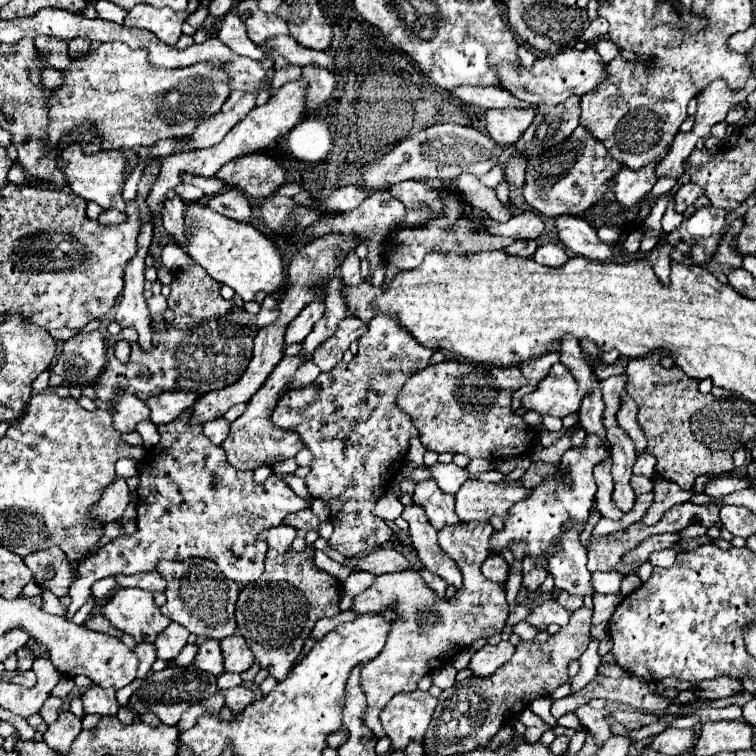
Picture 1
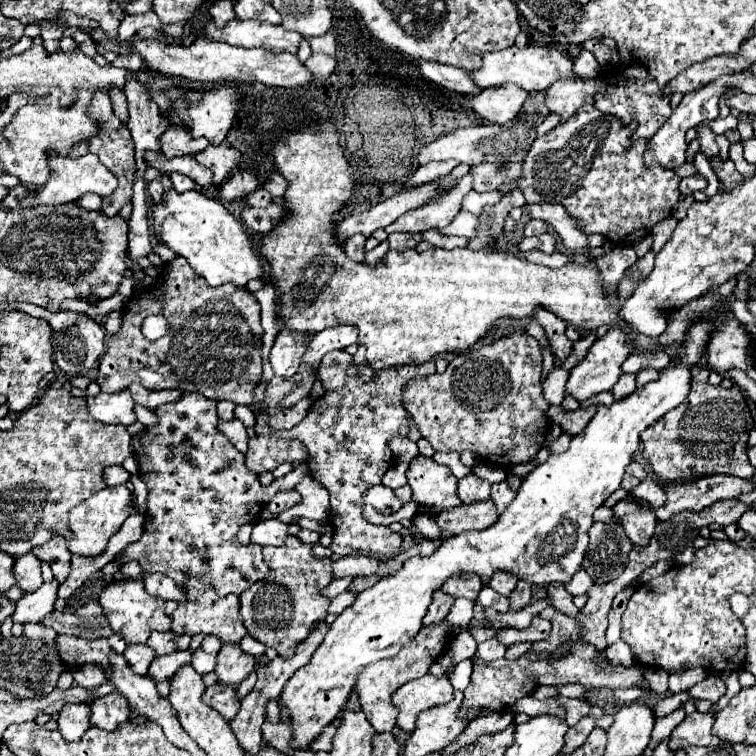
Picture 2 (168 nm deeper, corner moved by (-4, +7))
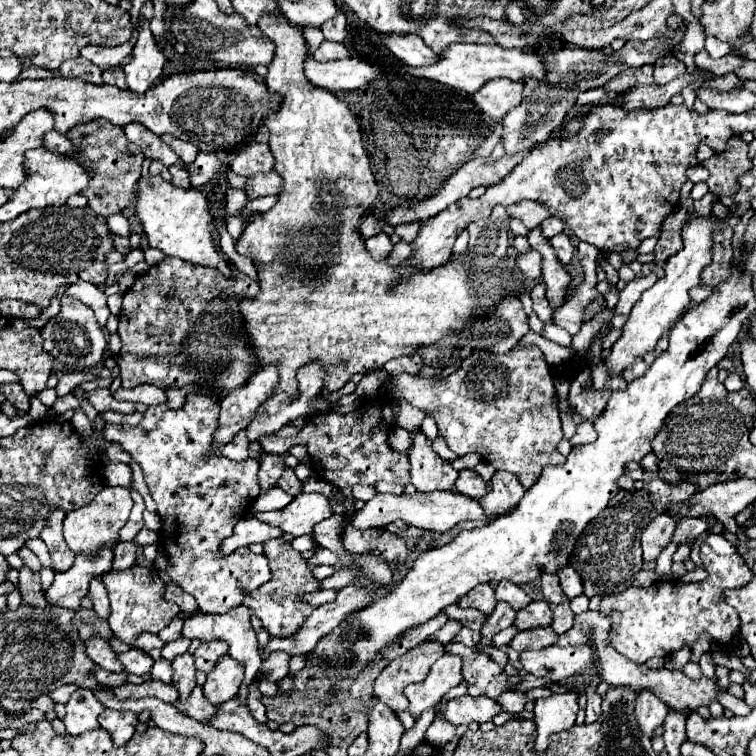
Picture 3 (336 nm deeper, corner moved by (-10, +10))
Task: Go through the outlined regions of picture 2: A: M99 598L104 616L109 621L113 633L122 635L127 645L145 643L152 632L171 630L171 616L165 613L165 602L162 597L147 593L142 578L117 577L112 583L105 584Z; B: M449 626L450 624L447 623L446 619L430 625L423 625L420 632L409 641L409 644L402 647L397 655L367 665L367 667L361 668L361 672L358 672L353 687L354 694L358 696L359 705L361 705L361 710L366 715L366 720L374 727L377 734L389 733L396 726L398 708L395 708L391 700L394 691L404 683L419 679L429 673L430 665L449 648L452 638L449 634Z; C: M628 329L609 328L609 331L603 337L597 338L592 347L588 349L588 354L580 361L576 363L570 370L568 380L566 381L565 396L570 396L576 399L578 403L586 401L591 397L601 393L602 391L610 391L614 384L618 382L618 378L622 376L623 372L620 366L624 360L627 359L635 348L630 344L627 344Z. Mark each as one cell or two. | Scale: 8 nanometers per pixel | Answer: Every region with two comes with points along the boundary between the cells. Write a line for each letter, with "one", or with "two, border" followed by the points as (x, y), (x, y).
A: one
B: one
C: one

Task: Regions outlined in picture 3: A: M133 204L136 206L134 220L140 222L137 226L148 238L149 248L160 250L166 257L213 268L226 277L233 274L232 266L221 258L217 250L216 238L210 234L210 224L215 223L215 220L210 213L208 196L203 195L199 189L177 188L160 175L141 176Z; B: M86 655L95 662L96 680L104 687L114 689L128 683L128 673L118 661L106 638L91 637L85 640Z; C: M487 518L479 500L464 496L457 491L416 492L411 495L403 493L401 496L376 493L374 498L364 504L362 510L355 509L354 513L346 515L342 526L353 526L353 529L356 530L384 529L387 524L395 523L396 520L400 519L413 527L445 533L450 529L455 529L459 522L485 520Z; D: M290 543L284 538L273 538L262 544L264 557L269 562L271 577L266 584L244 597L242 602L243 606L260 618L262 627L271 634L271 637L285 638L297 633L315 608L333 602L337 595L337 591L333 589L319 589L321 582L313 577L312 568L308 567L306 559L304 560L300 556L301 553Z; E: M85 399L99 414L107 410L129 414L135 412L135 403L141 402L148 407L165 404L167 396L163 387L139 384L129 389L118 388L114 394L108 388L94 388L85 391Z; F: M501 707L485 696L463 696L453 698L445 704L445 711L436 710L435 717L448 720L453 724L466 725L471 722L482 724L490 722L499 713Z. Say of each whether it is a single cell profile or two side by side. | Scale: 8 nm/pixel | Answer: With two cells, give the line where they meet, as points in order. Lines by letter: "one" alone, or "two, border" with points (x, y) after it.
A: one
B: two, border (95, 665), (109, 670), (122, 671)
C: one
D: two, border (319, 589), (307, 592), (301, 598), (314, 608)
E: two, border (111, 395), (118, 400), (127, 400), (134, 403)
F: one

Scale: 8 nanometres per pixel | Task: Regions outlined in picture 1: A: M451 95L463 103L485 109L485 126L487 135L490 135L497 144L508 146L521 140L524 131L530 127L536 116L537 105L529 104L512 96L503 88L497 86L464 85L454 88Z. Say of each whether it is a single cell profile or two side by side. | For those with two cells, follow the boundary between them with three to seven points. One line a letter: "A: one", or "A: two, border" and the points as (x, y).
A: two, border (485, 109), (521, 108), (526, 106), (531, 106), (534, 109)

